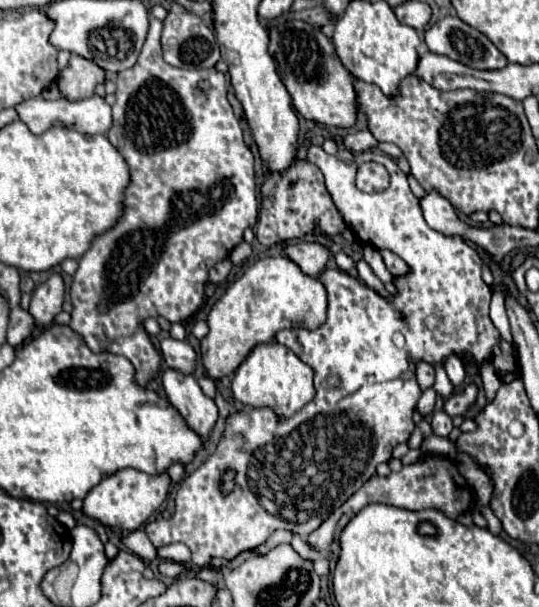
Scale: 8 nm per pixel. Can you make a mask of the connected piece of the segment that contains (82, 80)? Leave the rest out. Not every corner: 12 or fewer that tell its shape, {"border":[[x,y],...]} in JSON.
{"border":[[78,54],[58,76],[64,98],[94,96],[104,70]]}

